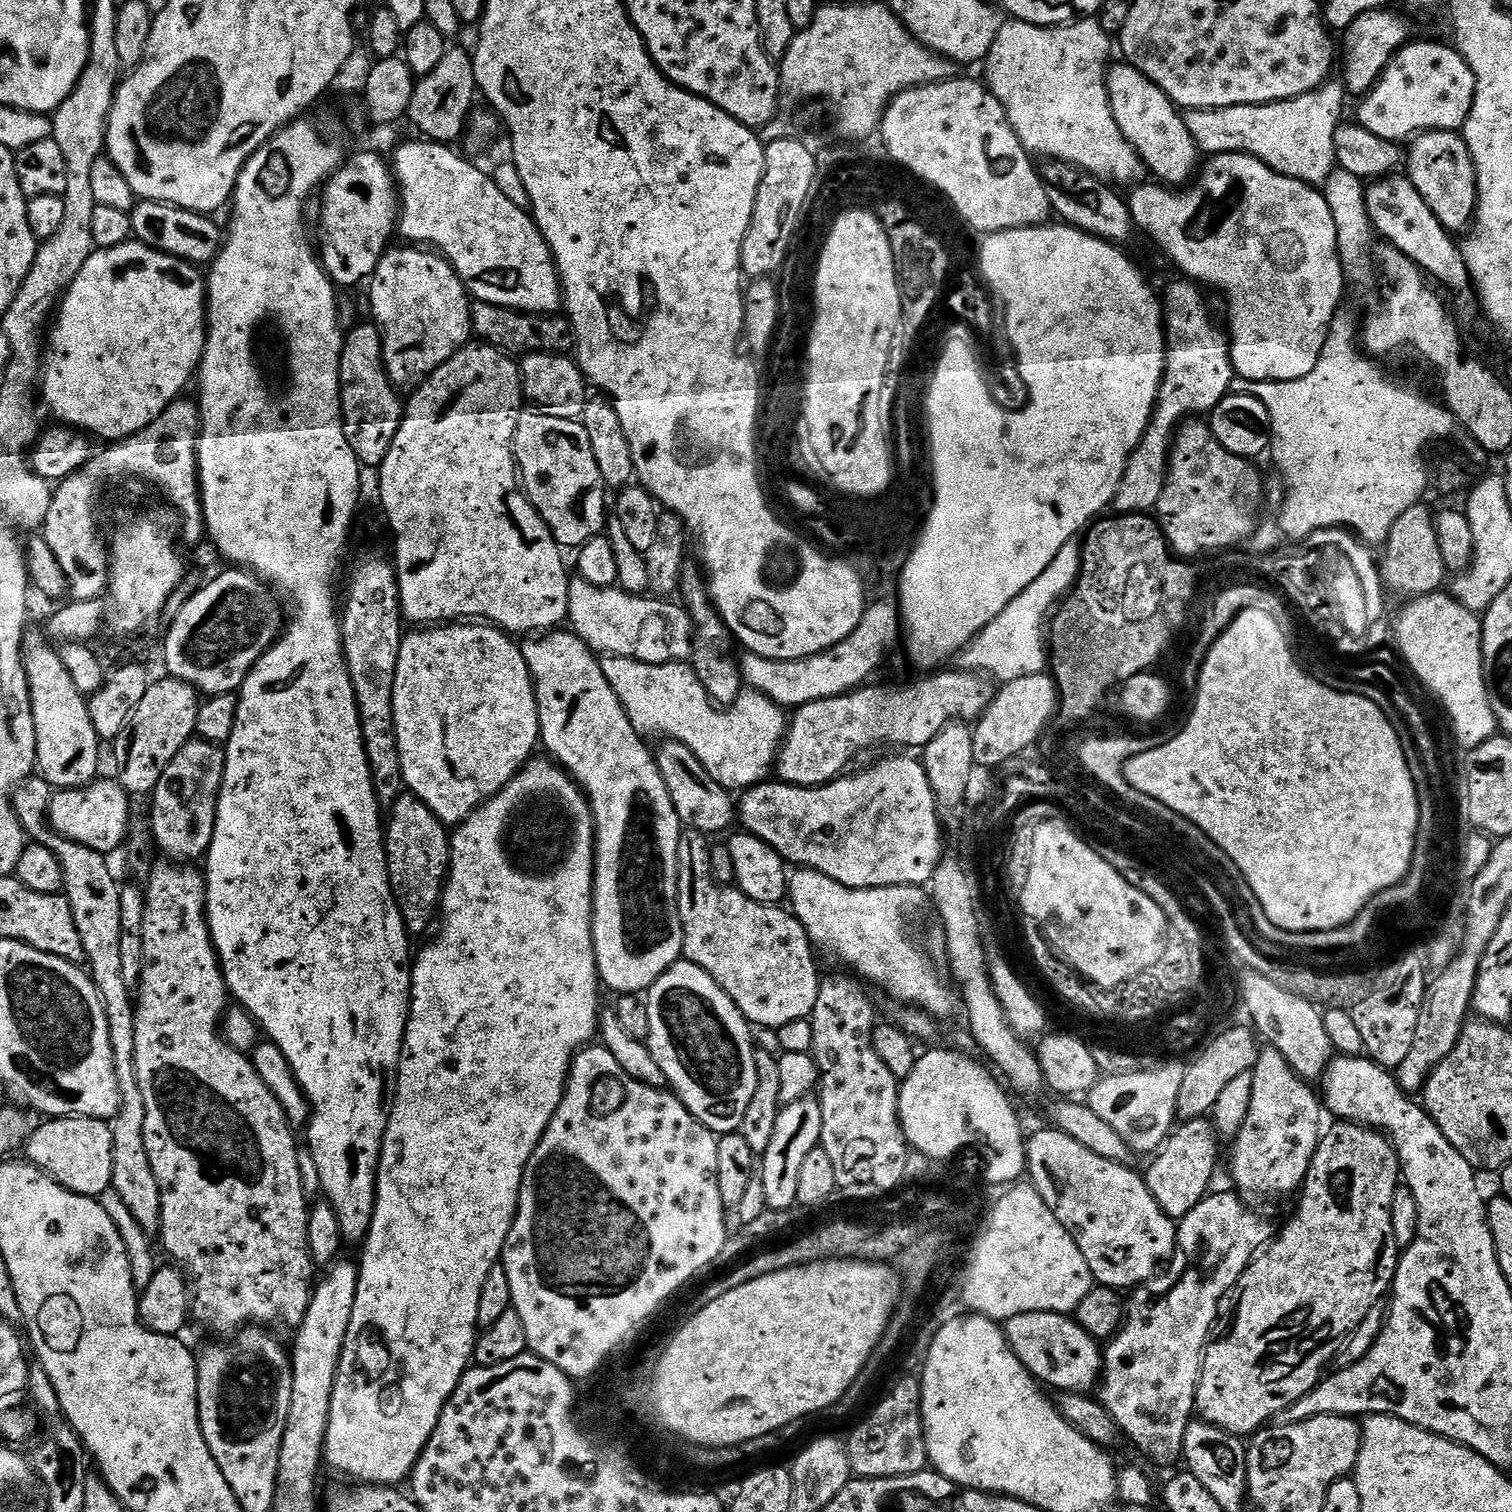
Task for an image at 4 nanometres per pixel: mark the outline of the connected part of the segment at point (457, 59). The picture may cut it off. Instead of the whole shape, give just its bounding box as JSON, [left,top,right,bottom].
[407,47,478,145]

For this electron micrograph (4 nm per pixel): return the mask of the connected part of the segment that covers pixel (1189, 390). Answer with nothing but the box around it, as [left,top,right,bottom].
[1114,279,1237,516]

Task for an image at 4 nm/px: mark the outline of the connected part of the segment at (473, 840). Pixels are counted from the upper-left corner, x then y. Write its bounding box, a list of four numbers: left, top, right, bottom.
[323,758,602,1486]

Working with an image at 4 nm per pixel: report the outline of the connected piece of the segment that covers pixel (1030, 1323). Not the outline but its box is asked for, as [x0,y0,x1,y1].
[1003,1312,1104,1394]

